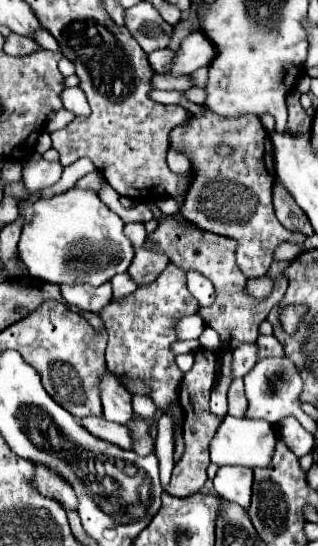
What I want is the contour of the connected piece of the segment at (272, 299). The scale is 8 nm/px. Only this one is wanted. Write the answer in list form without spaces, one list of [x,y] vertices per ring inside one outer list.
[[[166,215],[160,219],[158,229],[150,235],[150,239],[156,241],[156,251],[164,253],[170,257],[170,261],[182,269],[196,269],[200,271],[204,277],[208,277],[214,283],[216,289],[216,301],[208,307],[208,309],[200,309],[200,317],[204,319],[204,323],[212,329],[216,329],[222,337],[224,349],[232,351],[236,349],[240,343],[250,343],[256,341],[258,337],[258,325],[266,319],[266,315],[270,313],[270,309],[274,305],[280,303],[280,299],[284,297],[288,287],[288,279],[283,275],[283,271],[290,265],[291,261],[273,261],[268,269],[267,275],[272,278],[274,288],[270,297],[258,300],[246,293],[246,277],[244,273],[238,269],[236,265],[236,249],[238,243],[230,237],[222,237],[222,235],[214,235],[210,231],[202,231],[198,229],[194,223],[190,221],[176,221],[172,215]]]

